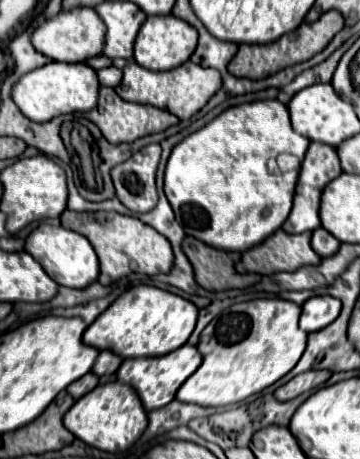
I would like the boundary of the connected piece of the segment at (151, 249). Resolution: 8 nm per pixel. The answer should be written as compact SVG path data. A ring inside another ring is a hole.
M65 209L61 213L61 225L89 239L89 243L93 245L99 257L99 267L101 267L99 283L103 285L109 285L129 273L157 275L157 273L169 273L169 267L173 267L173 251L169 241L161 233L157 233L153 227L141 223L137 217L121 215L115 211L75 213Z

